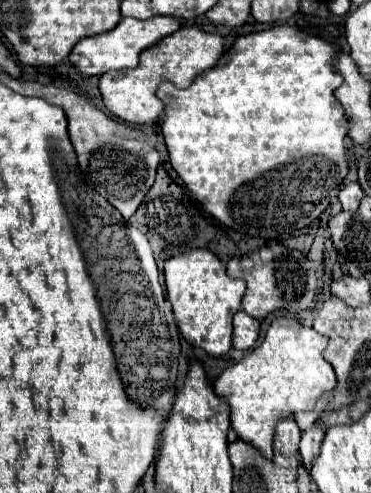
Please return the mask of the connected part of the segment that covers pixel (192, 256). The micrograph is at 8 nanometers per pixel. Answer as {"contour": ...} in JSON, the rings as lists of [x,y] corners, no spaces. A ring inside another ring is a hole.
{"contour":[[[189,249],[165,261],[165,283],[181,335],[209,355],[225,355],[231,349],[231,319],[241,307],[245,281],[231,279],[225,265],[209,249]]]}

